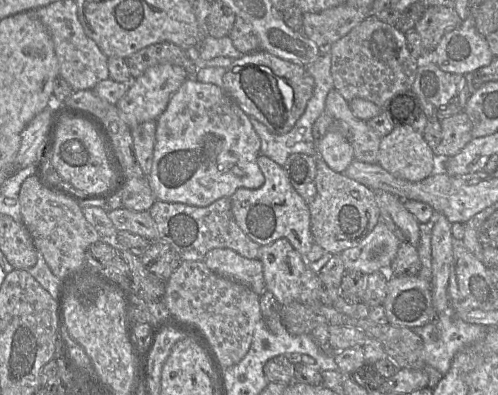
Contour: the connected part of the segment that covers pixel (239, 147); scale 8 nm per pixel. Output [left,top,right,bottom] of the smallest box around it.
[148,79,264,207]

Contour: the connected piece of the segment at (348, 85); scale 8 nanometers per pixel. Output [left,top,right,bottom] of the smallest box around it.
[328,14,419,107]

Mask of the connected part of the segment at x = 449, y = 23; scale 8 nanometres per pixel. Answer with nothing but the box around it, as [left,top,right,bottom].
[415,6,462,53]

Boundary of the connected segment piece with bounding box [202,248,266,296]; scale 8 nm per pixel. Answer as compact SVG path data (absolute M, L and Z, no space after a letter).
M216 248L208 251L202 261L212 272L247 286L259 296L266 291L259 259L247 259L231 249Z

